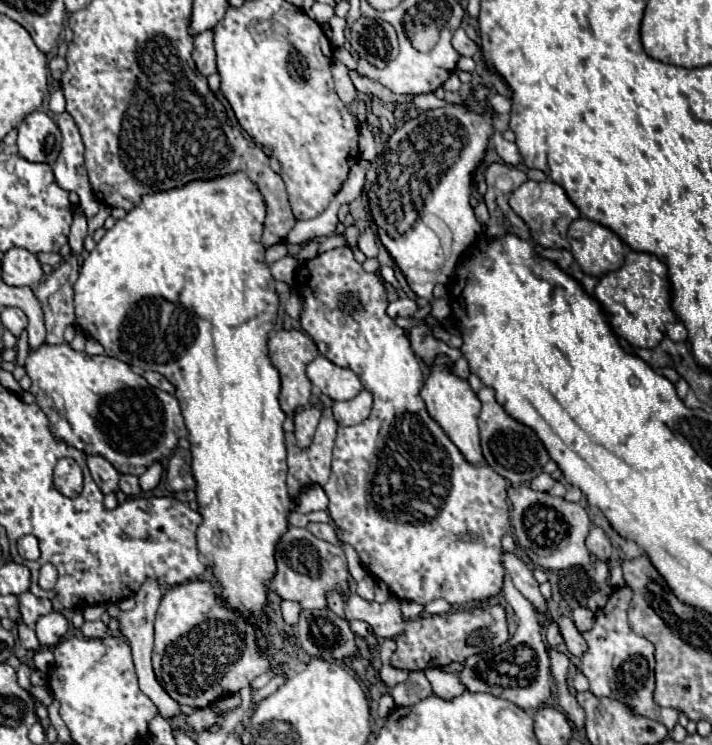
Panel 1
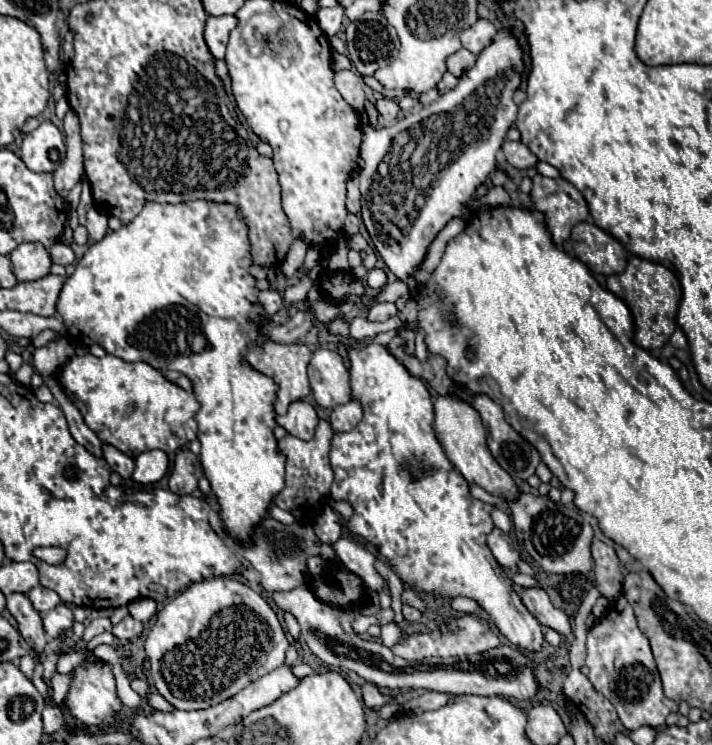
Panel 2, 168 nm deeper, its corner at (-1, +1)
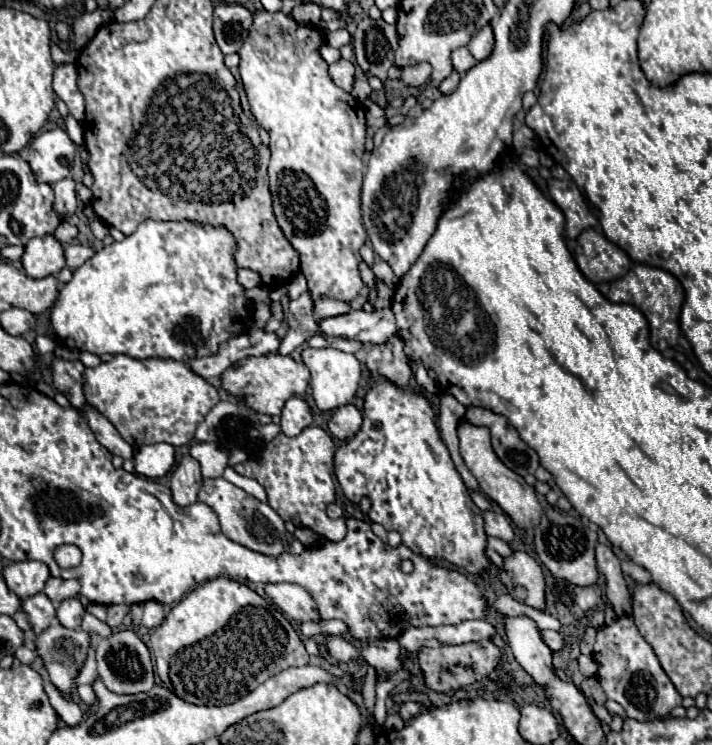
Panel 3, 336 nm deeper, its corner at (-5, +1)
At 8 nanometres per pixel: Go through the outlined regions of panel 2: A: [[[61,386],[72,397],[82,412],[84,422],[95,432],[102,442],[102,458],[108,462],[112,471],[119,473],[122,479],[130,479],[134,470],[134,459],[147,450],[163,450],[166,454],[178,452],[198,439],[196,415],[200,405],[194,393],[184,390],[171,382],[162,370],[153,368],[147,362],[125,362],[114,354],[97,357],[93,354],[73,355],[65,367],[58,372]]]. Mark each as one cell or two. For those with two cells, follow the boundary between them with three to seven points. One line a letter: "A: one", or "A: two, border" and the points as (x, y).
A: two, border (102, 443), (114, 445), (133, 459)

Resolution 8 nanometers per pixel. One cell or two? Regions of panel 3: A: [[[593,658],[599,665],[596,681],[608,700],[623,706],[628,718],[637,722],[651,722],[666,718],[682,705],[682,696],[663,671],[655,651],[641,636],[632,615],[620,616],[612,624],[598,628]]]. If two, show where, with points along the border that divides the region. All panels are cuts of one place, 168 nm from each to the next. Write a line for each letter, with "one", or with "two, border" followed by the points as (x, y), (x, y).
A: one

